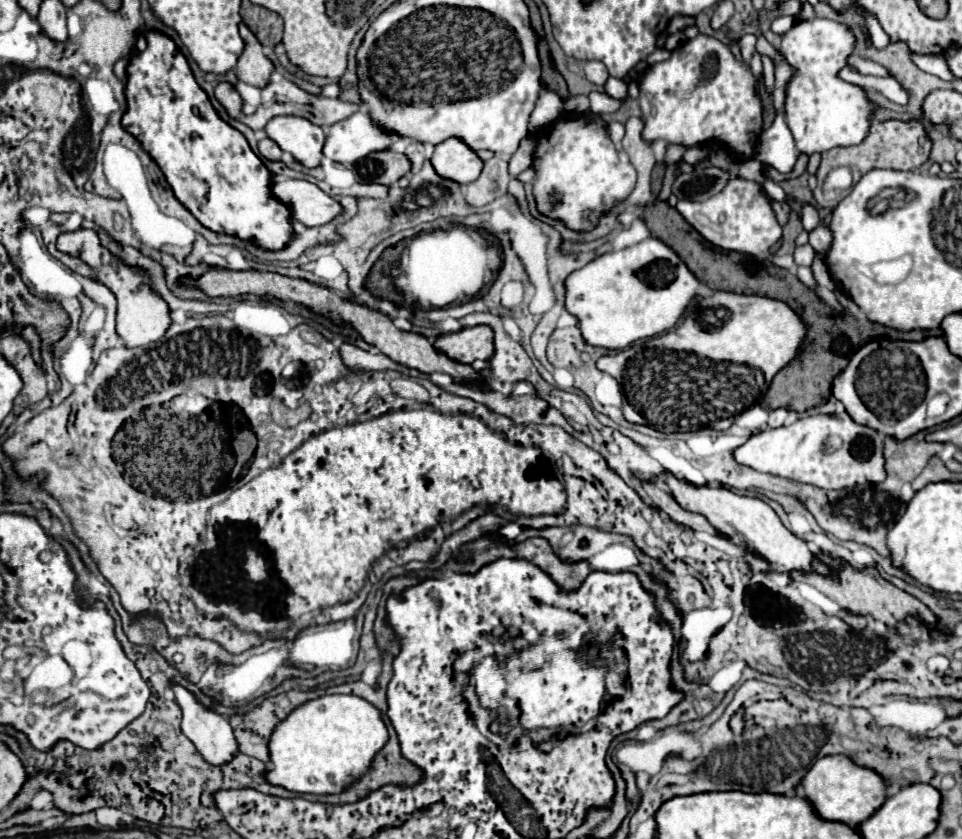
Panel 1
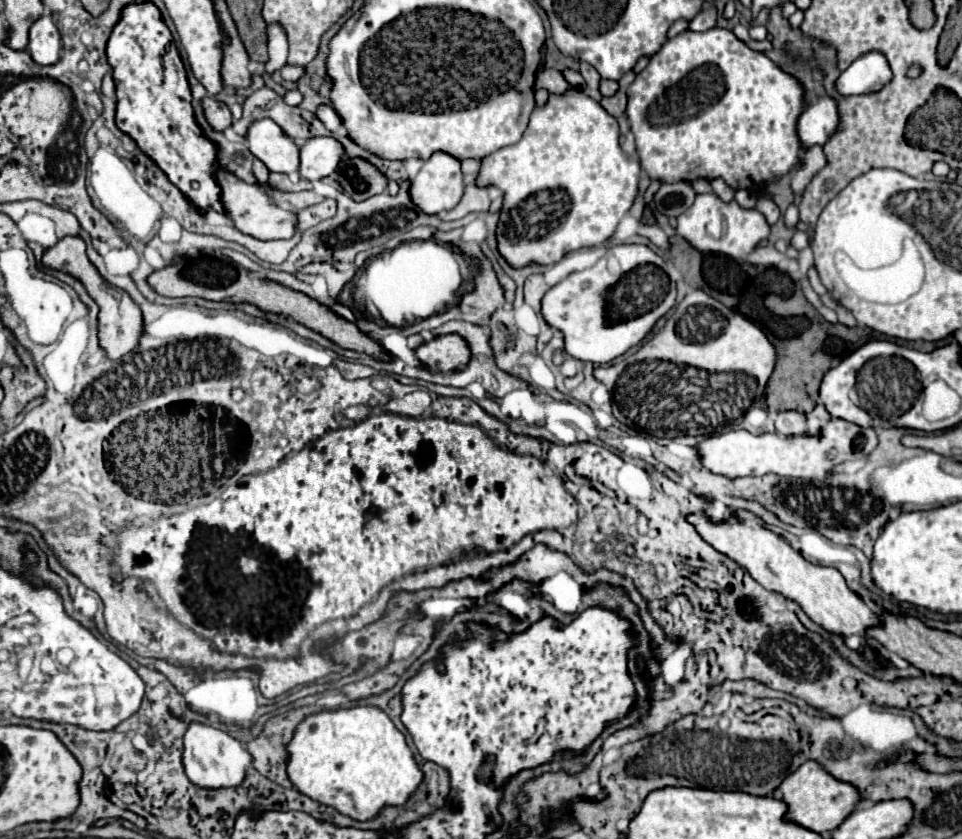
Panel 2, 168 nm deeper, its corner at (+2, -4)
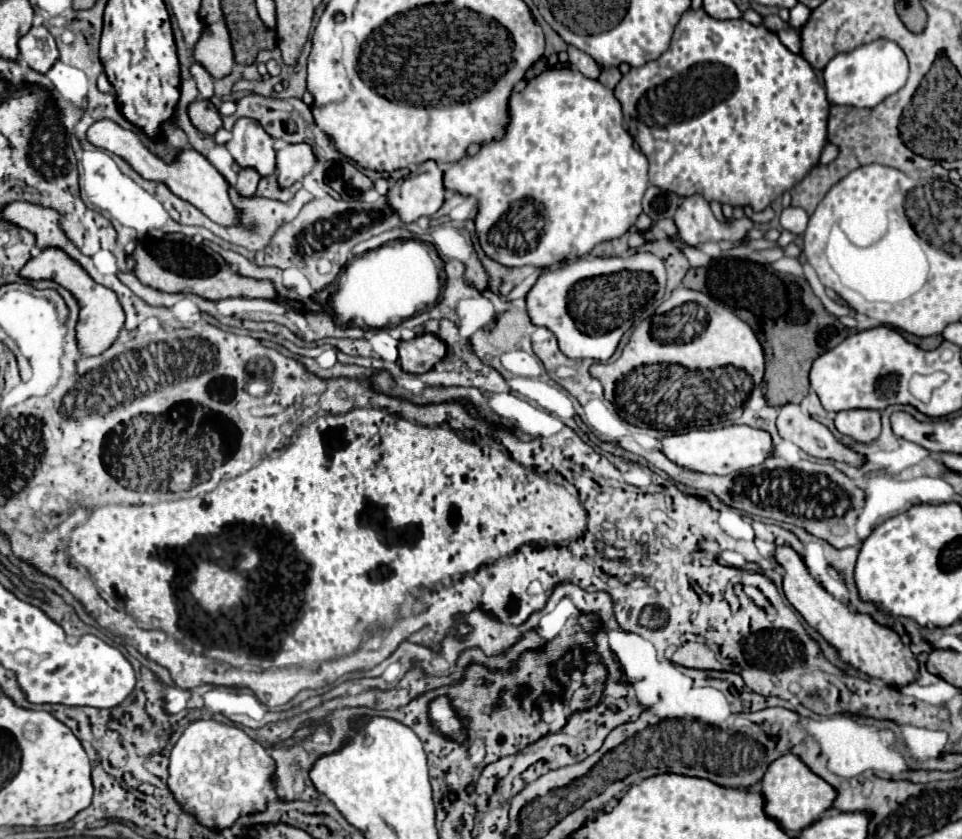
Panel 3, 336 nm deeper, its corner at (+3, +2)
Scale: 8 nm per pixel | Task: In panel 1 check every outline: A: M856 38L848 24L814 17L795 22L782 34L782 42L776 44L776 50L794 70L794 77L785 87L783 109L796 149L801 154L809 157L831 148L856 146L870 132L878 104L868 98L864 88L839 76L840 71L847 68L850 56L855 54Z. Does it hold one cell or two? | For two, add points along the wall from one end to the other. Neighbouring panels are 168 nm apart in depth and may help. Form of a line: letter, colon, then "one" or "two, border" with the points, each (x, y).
A: one

